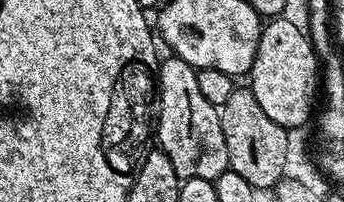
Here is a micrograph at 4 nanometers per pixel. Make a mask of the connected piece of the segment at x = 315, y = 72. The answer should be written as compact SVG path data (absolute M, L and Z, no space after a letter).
M273 16L262 25L259 36L259 48L255 48L253 63L247 75L248 89L252 90L255 100L263 107L263 112L275 120L275 124L285 127L286 130L304 127L315 110L315 99L319 94L319 63L315 56L315 48L311 44L308 33L298 30L280 16Z

